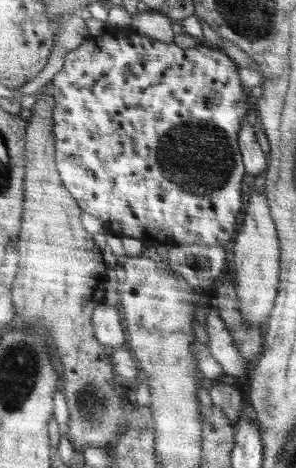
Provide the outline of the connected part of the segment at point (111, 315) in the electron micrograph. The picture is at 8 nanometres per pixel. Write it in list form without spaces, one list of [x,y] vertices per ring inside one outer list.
[[[101,304],[95,308],[95,314],[92,318],[100,344],[105,344],[110,350],[125,346],[128,342],[126,330],[122,328],[120,315],[118,309]]]

